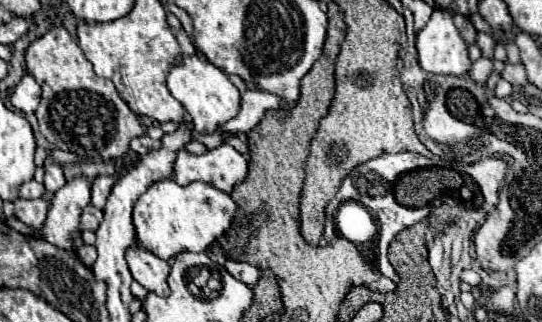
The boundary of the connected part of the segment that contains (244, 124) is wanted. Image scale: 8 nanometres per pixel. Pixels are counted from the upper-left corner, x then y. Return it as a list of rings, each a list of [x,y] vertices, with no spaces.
[[[246,90],[242,92],[242,108],[238,112],[238,116],[234,116],[232,120],[220,124],[218,130],[222,132],[230,132],[230,134],[236,134],[236,132],[250,132],[262,118],[264,118],[264,112],[270,110],[270,108],[280,108],[282,100],[270,92],[264,92],[264,90]]]

